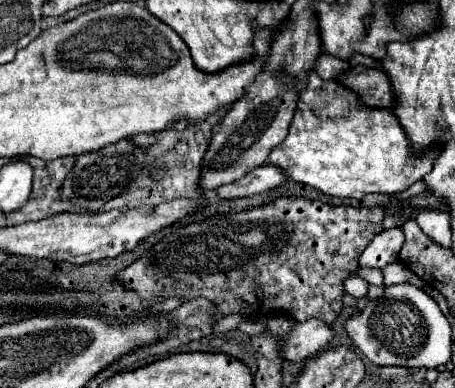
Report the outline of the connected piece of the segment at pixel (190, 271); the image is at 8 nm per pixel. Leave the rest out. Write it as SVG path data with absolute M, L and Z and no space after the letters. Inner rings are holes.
M278 197L272 203L262 205L262 207L248 207L244 211L232 211L228 215L216 215L216 217L208 217L204 221L194 221L194 223L182 225L182 227L164 229L160 233L160 241L154 243L148 249L146 255L142 255L140 259L136 259L126 269L122 269L116 275L116 281L120 281L124 289L136 291L140 299L150 299L150 297L156 297L156 295L162 295L162 297L180 297L182 301L190 301L190 299L196 299L196 297L206 297L218 309L216 319L232 315L232 313L240 313L240 315L244 315L248 319L258 319L260 315L262 317L272 317L272 315L280 313L280 315L292 317L294 321L306 321L306 319L316 317L316 319L324 321L326 325L332 325L336 321L336 317L340 315L340 311L342 311L340 305L342 305L342 297L344 297L344 279L348 279L358 269L358 257L368 247L368 243L374 239L374 235L378 235L378 233L384 231L382 229L382 217L384 217L384 207L352 209L350 205L332 207L332 205L324 203L324 201L312 201L312 199L304 199L304 197Z

